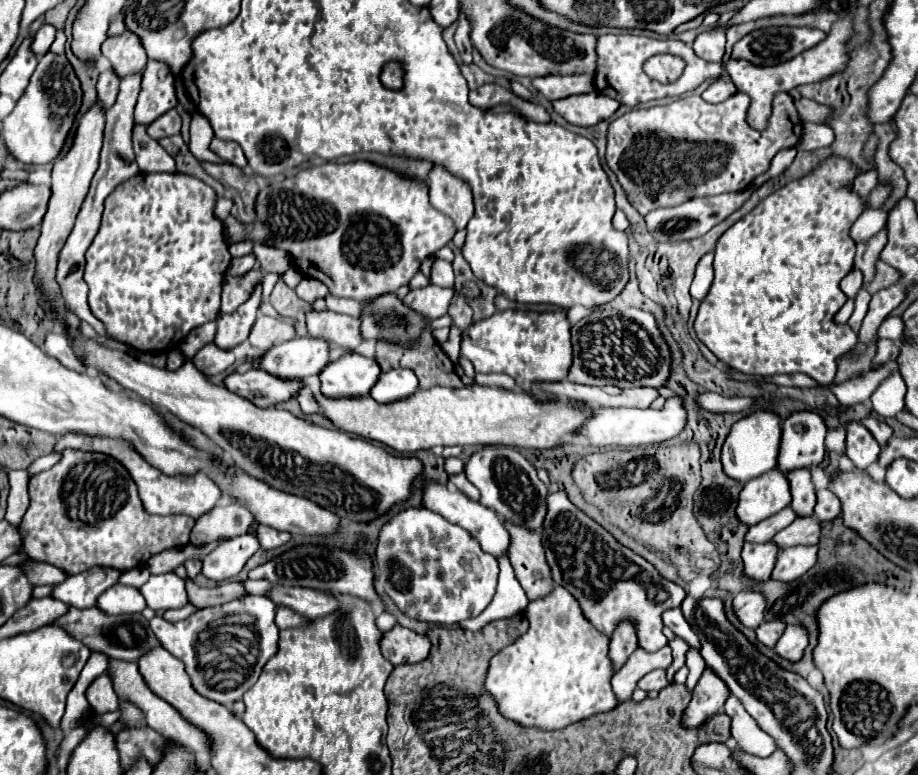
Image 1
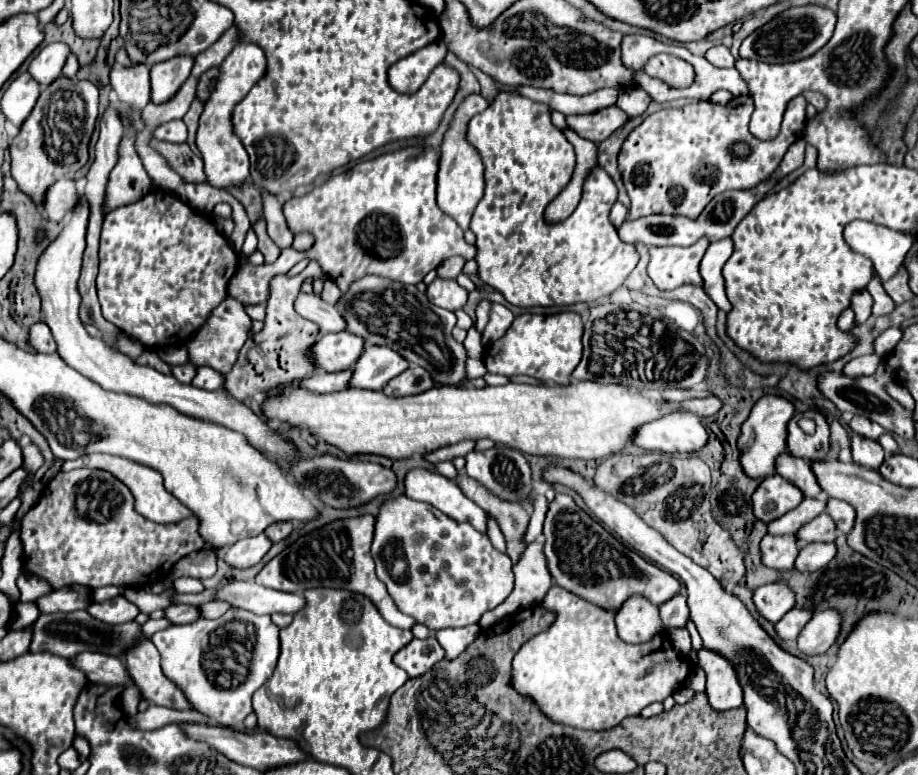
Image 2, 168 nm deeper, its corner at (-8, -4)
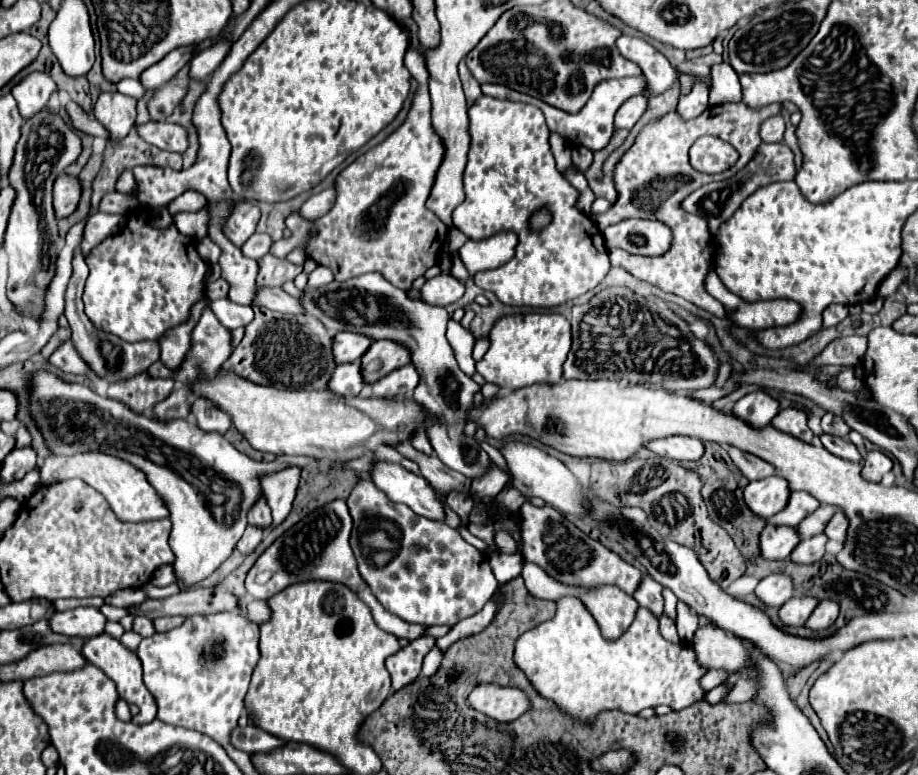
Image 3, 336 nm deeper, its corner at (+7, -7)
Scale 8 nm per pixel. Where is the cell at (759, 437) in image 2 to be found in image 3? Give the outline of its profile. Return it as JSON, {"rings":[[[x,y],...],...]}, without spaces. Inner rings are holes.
{"rings":[[[753,391],[735,403],[733,413],[759,429],[769,425],[771,419],[779,413],[779,401],[767,395],[765,391]]]}

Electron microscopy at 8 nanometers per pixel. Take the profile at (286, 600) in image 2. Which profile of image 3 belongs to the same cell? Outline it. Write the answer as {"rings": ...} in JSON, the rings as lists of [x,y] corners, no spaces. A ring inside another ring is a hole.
{"rings":[[[209,587],[209,589],[191,589],[171,595],[167,599],[145,599],[139,605],[127,607],[127,611],[137,615],[149,615],[149,619],[167,617],[167,615],[205,615],[205,613],[219,613],[219,611],[239,611],[237,597],[225,589]]]}

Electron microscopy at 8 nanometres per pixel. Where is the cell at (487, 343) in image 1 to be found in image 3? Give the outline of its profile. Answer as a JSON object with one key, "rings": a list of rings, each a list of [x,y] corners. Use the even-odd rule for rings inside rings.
{"rings":[[[525,313],[499,317],[489,331],[489,349],[477,363],[485,381],[507,389],[521,389],[535,383],[559,383],[563,363],[571,347],[571,325],[559,313]]]}

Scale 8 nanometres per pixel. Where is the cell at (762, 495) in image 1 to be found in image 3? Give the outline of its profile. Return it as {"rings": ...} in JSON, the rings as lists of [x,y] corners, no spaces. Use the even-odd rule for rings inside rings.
{"rings":[[[779,475],[751,481],[745,487],[745,503],[749,505],[749,509],[755,515],[759,515],[763,519],[769,519],[775,513],[779,513],[787,505],[789,495],[791,495],[789,485]]]}

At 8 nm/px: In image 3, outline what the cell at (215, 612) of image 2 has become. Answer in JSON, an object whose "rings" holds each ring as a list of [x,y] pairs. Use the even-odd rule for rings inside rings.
{"rings":[[[161,617],[161,619],[153,621],[153,627],[155,627],[157,633],[163,633],[163,631],[169,631],[169,629],[181,625],[183,621],[185,621],[183,617]]]}

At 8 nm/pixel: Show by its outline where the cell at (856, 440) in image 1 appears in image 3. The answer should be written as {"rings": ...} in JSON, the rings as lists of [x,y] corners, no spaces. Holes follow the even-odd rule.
{"rings":[[[823,433],[819,439],[821,439],[823,447],[825,447],[829,453],[833,453],[833,455],[837,455],[837,457],[841,457],[841,459],[855,461],[855,463],[859,463],[859,461],[863,459],[863,457],[859,455],[857,447],[855,447],[847,437],[833,437],[833,435]]]}

